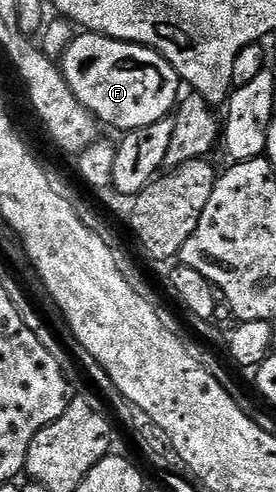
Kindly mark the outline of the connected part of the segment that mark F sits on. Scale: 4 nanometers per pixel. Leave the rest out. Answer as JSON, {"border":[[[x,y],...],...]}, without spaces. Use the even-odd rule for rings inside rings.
{"border":[[[82,31],[60,56],[60,66],[63,78],[76,99],[103,126],[111,125],[121,131],[148,127],[157,121],[167,120],[180,100],[177,71],[168,59],[147,45]]]}

